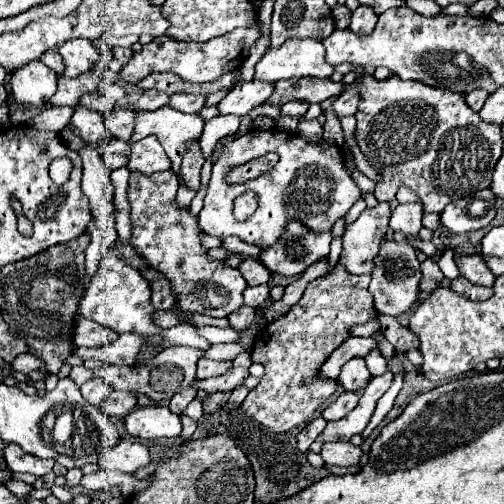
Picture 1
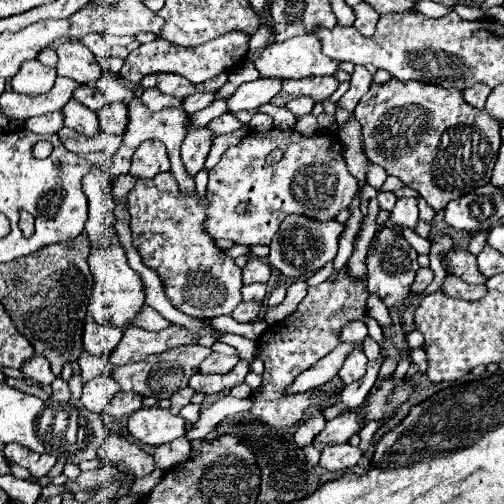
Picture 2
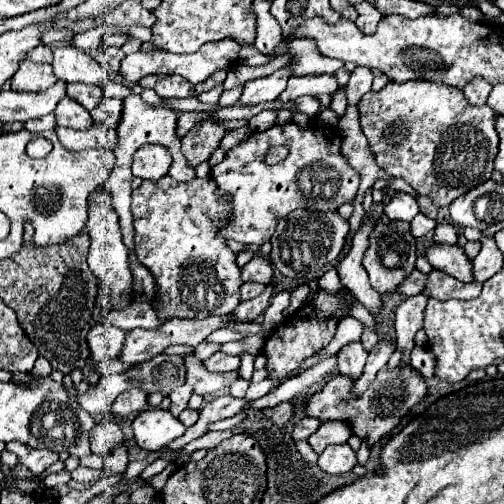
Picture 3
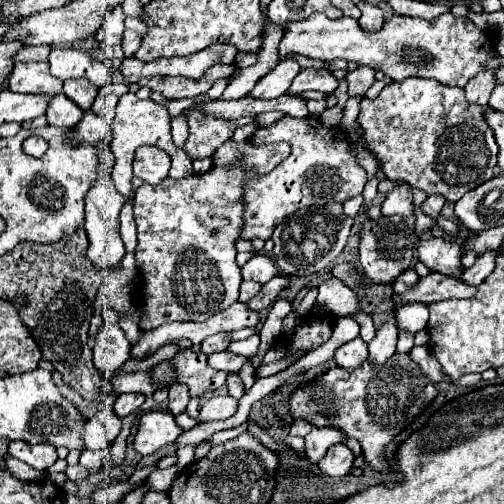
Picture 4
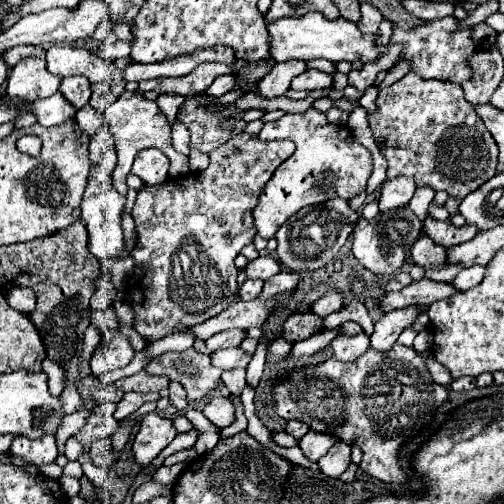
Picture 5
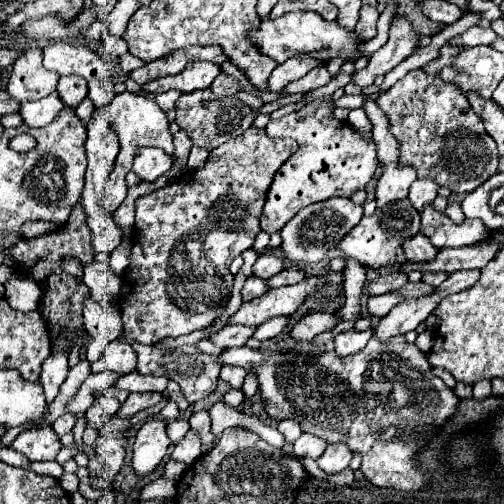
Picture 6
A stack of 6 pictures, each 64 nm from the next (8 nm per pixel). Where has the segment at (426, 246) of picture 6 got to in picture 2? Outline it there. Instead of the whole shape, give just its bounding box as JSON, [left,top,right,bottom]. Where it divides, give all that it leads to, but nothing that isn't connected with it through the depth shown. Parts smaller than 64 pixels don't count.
[442,248,486,284]

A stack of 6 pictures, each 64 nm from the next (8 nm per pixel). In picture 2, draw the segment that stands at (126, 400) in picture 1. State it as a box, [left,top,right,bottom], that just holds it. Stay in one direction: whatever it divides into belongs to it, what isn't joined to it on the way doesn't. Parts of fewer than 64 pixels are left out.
[108,392,142,418]

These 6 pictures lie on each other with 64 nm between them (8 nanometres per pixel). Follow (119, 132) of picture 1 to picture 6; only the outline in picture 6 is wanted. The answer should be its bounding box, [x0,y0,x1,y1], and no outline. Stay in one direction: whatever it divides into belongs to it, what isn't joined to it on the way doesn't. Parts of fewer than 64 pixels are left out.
[88,80,116,106]

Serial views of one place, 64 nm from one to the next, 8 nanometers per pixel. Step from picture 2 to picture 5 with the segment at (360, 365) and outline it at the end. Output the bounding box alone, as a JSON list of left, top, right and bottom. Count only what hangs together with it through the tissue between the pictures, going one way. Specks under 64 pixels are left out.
[332,332,368,362]

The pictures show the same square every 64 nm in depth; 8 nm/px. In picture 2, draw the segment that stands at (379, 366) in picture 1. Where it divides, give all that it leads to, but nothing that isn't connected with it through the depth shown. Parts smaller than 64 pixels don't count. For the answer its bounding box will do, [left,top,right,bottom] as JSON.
[364,336,380,360]

